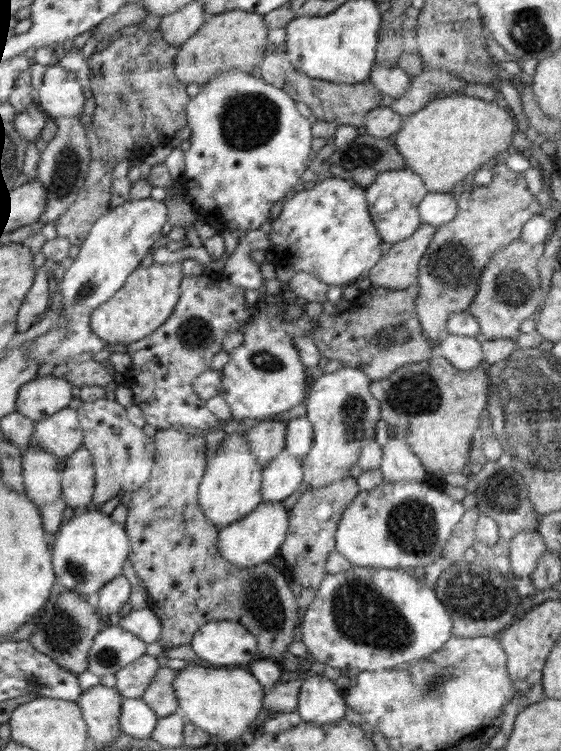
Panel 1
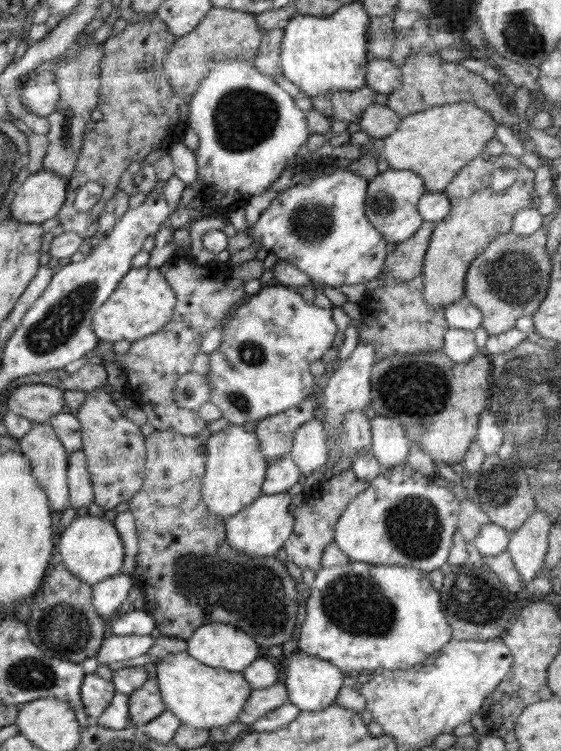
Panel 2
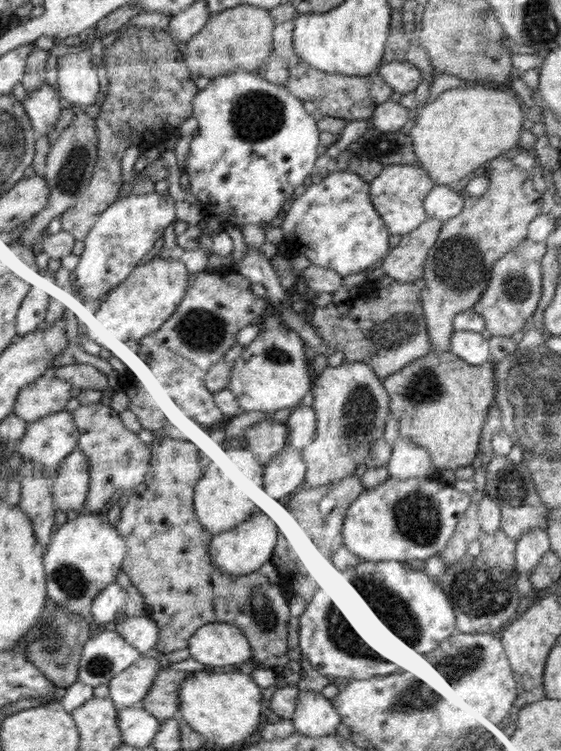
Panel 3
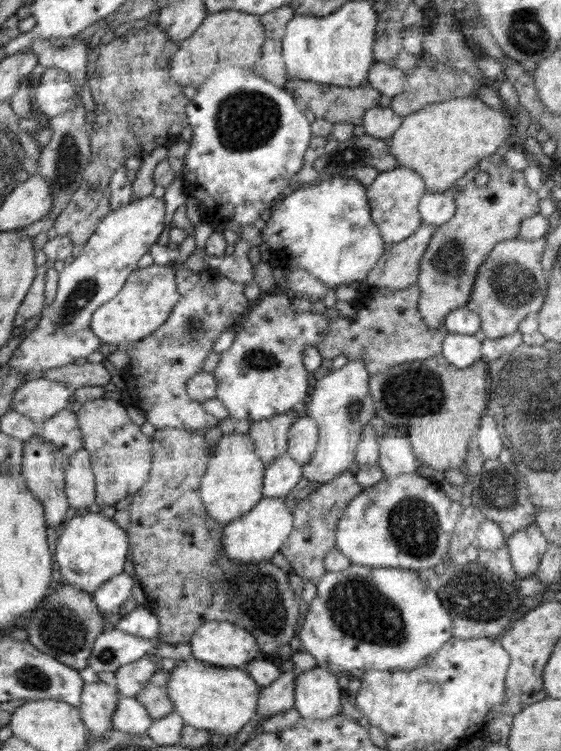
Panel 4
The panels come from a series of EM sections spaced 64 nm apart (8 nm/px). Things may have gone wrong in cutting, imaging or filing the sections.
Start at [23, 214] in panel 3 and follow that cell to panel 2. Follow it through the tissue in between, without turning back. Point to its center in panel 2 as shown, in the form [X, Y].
[42, 196]

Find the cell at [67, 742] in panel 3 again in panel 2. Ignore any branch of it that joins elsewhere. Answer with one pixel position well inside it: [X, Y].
[50, 723]

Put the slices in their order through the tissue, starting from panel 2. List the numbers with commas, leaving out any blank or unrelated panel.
2, 4, 1, 3

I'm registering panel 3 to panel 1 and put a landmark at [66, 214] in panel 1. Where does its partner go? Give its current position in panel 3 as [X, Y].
[73, 207]

